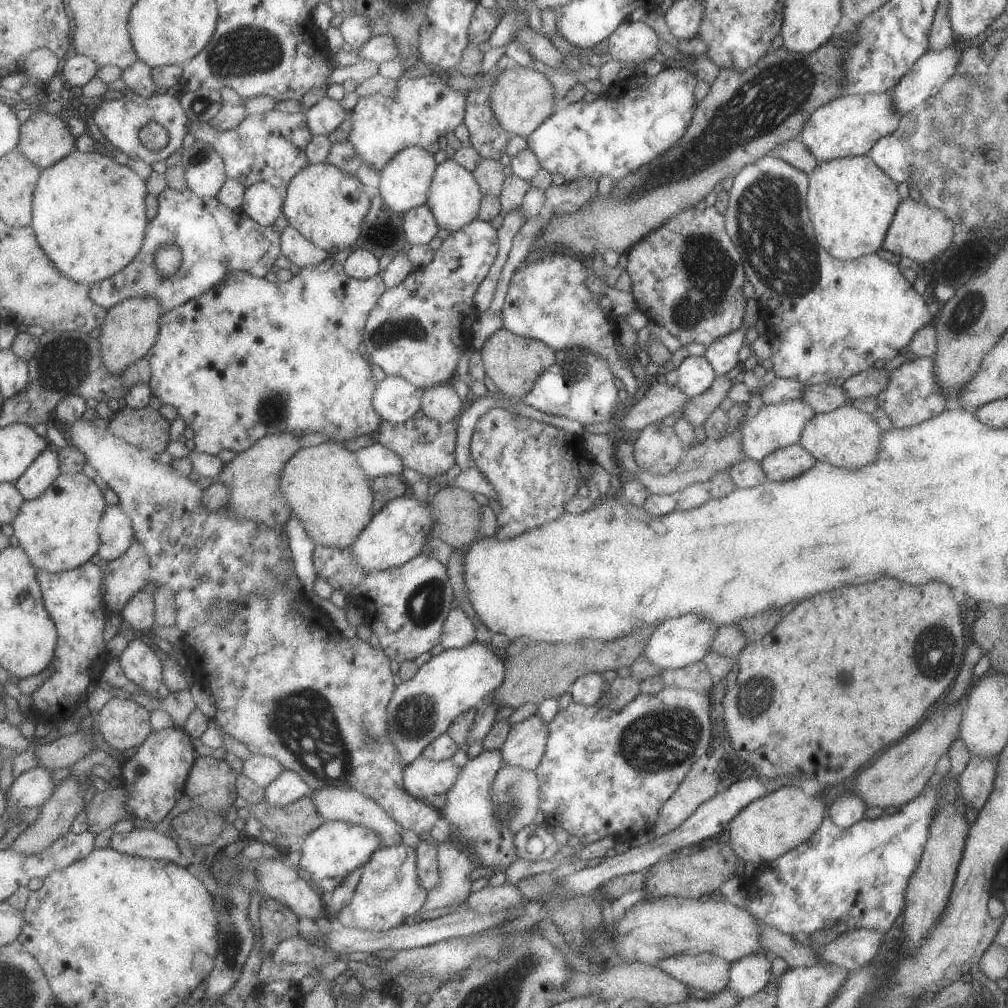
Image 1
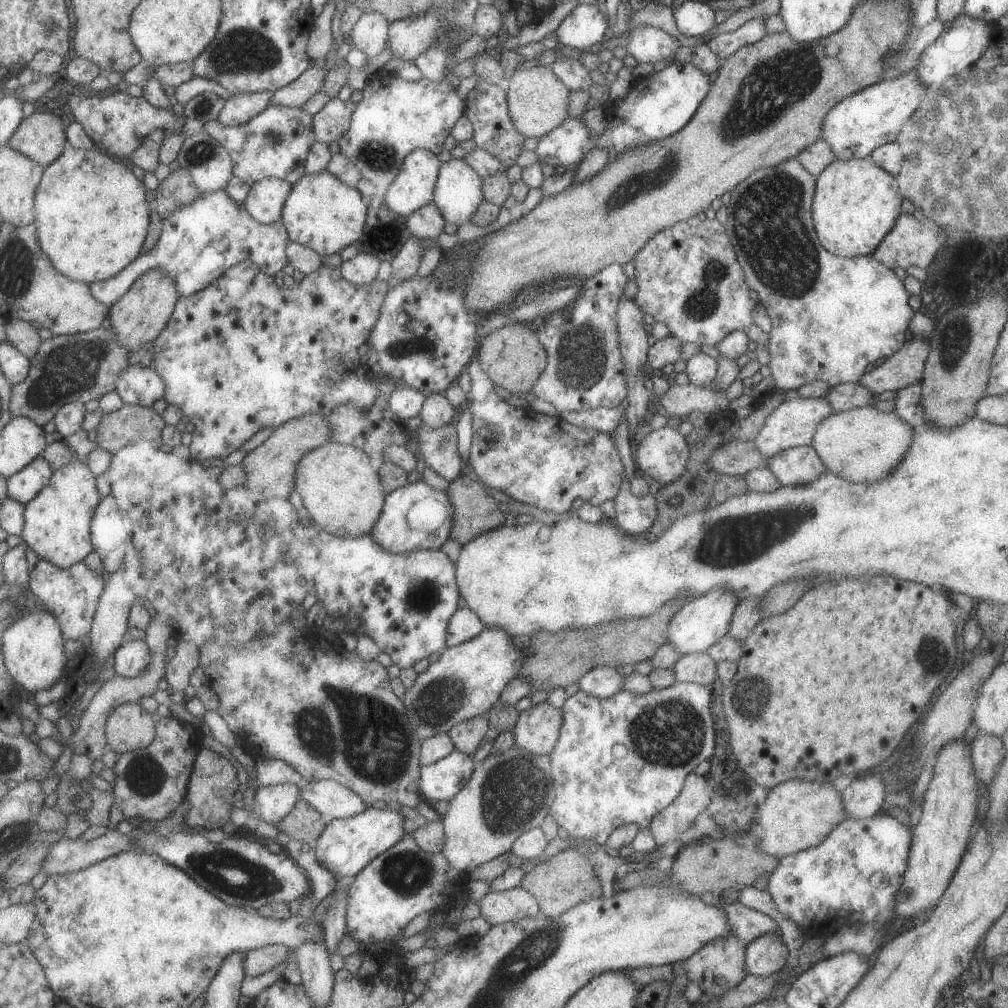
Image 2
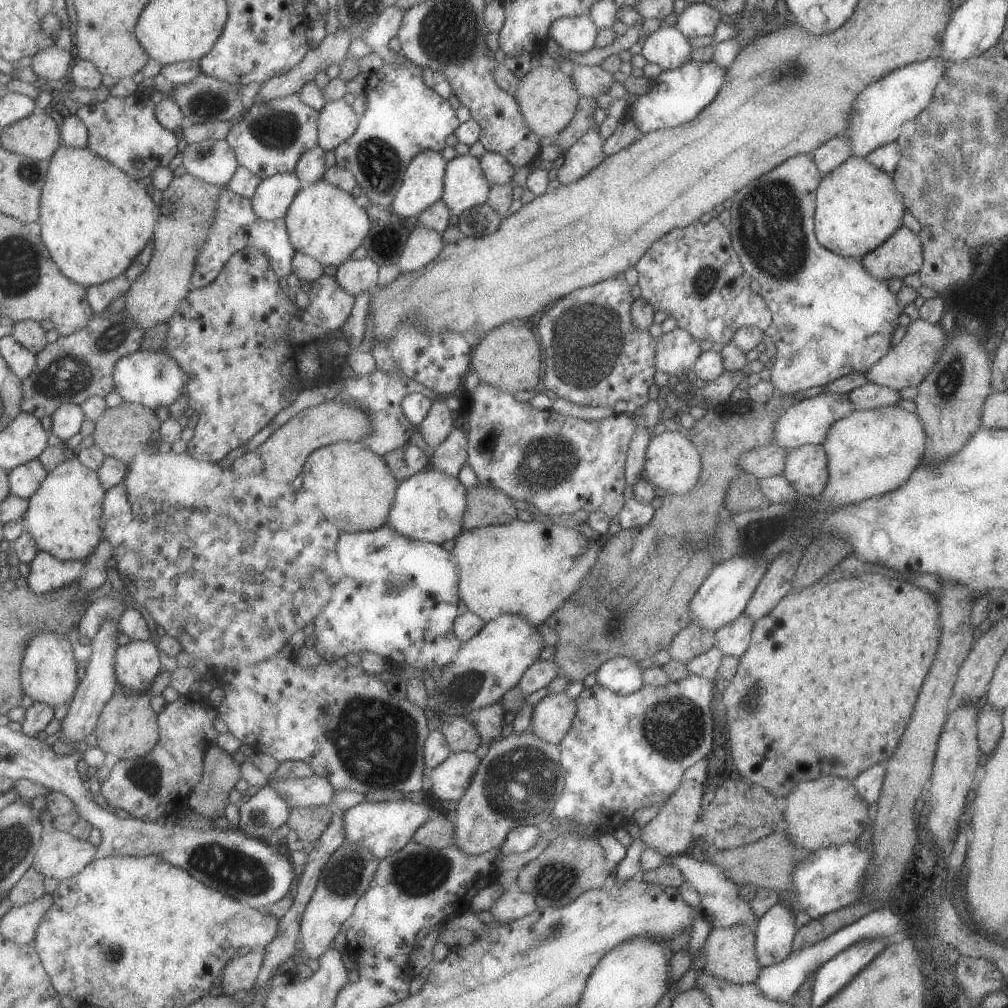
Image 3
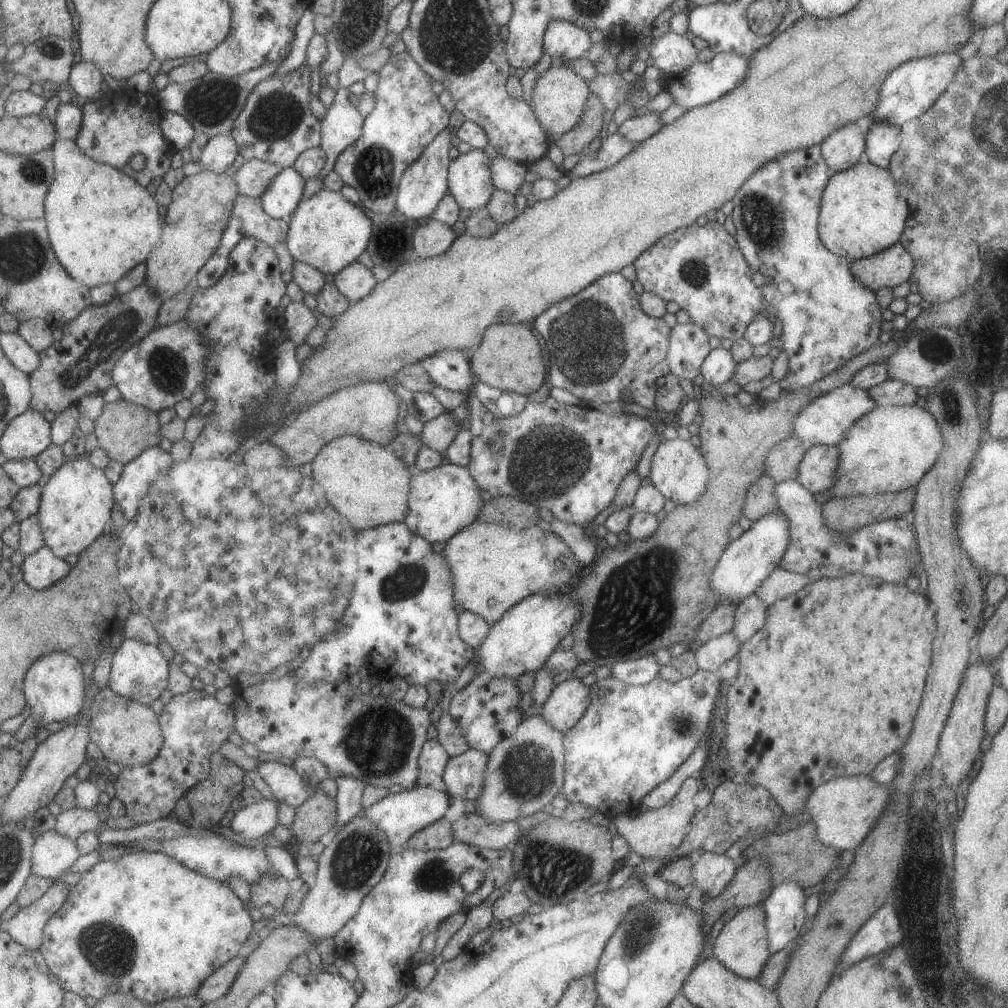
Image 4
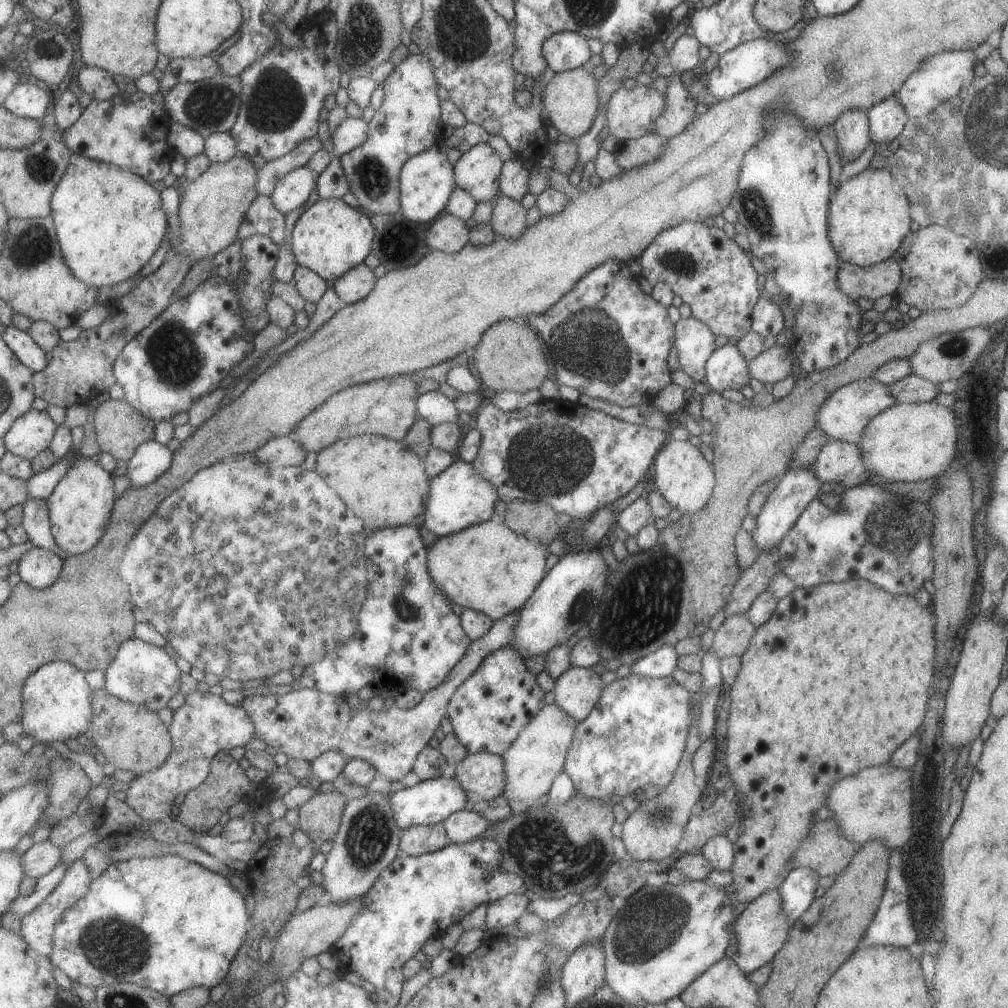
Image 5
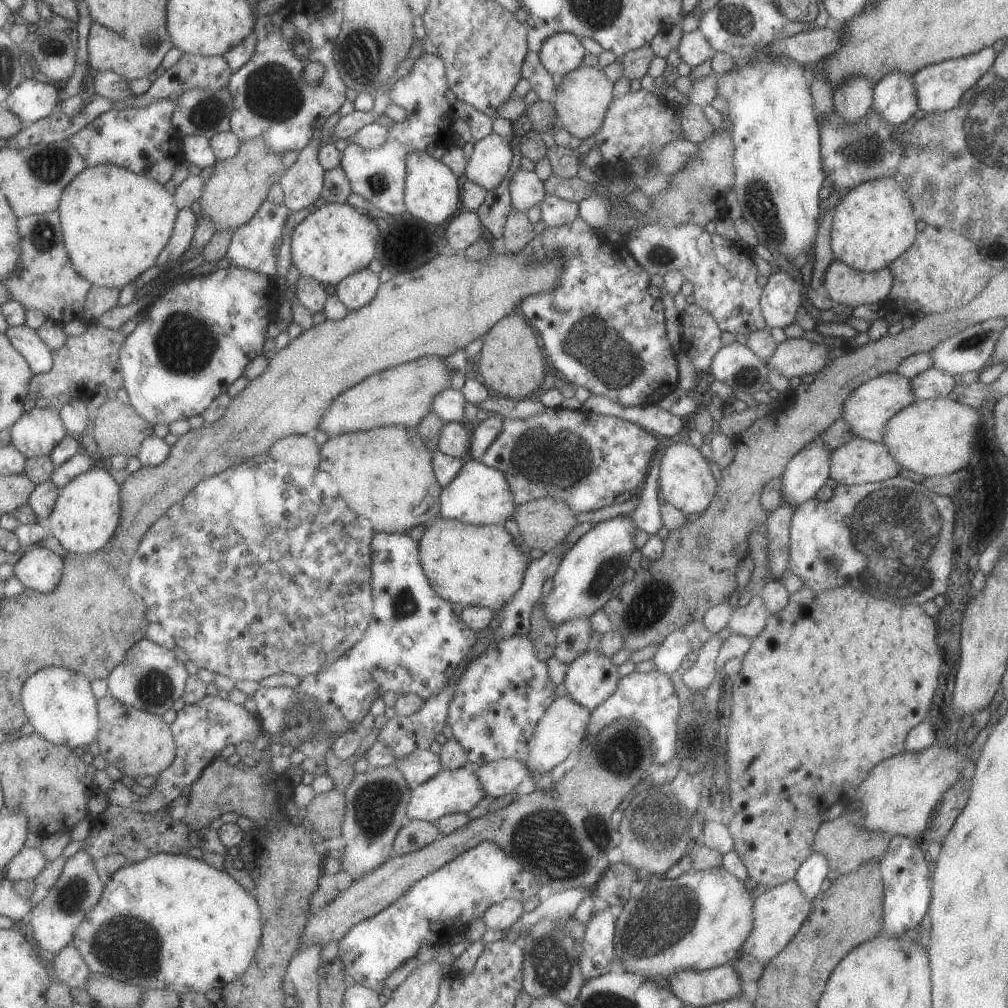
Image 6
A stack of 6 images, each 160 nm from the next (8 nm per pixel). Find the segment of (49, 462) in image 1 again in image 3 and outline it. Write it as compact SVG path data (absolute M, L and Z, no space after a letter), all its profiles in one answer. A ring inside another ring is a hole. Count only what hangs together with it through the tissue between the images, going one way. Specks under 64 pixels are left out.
M35 459L15 467L9 473L12 494L30 499L42 487L49 472L46 465Z

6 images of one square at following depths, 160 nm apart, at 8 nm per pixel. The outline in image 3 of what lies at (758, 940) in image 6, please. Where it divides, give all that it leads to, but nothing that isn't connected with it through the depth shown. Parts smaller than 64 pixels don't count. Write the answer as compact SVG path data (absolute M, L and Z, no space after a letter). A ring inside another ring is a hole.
M733 925L728 927L712 927L704 941L706 960L703 970L711 976L737 984L755 983L761 970L755 956L754 928L749 925Z

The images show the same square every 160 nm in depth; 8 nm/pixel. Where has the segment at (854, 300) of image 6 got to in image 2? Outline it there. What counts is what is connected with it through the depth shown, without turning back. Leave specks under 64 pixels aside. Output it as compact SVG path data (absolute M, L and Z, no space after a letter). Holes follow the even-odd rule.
M899 214L893 228L880 240L877 248L870 254L877 262L884 264L887 268L902 268L917 266L925 268L947 244L947 238L943 234L941 226L936 225L930 218L925 217L920 222L913 215Z

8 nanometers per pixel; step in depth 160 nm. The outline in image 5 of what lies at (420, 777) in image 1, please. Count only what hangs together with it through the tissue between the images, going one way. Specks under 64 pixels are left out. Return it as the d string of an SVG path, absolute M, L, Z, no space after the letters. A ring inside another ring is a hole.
M485 752L467 754L455 764L454 776L463 792L490 800L503 795L503 760L501 755Z

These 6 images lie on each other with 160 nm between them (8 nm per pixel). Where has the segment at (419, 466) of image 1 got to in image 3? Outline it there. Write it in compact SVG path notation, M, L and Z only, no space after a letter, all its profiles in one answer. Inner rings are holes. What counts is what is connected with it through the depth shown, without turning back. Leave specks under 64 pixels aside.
M460 422L454 431L451 431L447 440L434 448L431 457L432 467L442 470L449 476L457 477L461 466L465 464L468 455L469 437Z

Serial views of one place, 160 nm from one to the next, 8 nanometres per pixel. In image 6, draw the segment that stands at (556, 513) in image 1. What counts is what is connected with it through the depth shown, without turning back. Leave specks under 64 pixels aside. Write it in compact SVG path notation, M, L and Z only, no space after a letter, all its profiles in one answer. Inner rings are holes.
M547 408L545 413L536 415L527 419L504 418L501 433L495 438L495 441L487 448L483 454L482 464L499 470L507 480L508 488L512 493L516 505L527 503L541 498L555 498L563 500L568 508L571 508L576 514L587 513L599 510L605 506L611 505L616 497L624 492L632 494L636 492L645 481L646 475L652 459L655 456L658 438L649 431L641 429L631 422L617 419L608 415L599 415L588 411L575 411L572 409Z

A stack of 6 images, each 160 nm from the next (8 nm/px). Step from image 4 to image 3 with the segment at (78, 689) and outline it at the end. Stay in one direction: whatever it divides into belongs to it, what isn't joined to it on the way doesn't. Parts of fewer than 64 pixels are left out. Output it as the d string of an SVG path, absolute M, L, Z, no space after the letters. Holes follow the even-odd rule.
M44 631L30 642L22 664L22 683L24 691L33 702L47 703L53 708L71 704L78 691L80 679L75 652L67 636Z

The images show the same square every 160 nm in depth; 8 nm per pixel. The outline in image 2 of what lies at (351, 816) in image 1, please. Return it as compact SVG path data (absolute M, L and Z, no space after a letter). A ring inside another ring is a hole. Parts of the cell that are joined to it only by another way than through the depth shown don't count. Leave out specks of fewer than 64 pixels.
M333 779L304 782L300 798L319 809L329 820L344 819L369 807L357 793Z

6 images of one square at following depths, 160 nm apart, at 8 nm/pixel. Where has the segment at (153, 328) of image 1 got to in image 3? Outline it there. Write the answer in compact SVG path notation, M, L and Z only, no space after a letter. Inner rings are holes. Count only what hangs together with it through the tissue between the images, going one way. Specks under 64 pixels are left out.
M185 172L184 175L175 177L169 188L163 192L154 237L156 247L153 260L126 294L125 309L146 332L159 323L170 321L179 305L193 290L195 267L200 251L210 238L210 226L215 220L222 190L219 185Z

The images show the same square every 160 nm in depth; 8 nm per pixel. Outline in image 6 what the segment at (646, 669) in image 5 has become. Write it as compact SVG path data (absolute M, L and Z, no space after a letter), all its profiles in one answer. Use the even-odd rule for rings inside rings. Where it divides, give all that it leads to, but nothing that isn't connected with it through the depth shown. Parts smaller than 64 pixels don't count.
M682 630L674 631L659 644L651 659L656 670L669 676L680 671L683 658L692 651L692 646Z

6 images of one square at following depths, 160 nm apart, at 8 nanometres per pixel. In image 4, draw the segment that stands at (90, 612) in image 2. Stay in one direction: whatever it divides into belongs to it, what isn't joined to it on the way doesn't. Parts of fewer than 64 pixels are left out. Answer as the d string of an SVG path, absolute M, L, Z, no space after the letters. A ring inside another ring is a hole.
M45 545L39 552L24 557L21 565L24 581L34 589L44 591L65 578L72 569L51 547Z

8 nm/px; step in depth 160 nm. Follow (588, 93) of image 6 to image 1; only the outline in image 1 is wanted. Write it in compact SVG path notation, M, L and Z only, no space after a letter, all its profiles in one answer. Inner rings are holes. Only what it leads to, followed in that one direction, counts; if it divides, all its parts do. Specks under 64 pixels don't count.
M511 63L499 72L489 87L492 111L499 126L512 136L526 138L551 113L555 112L555 93L550 80L537 69Z

